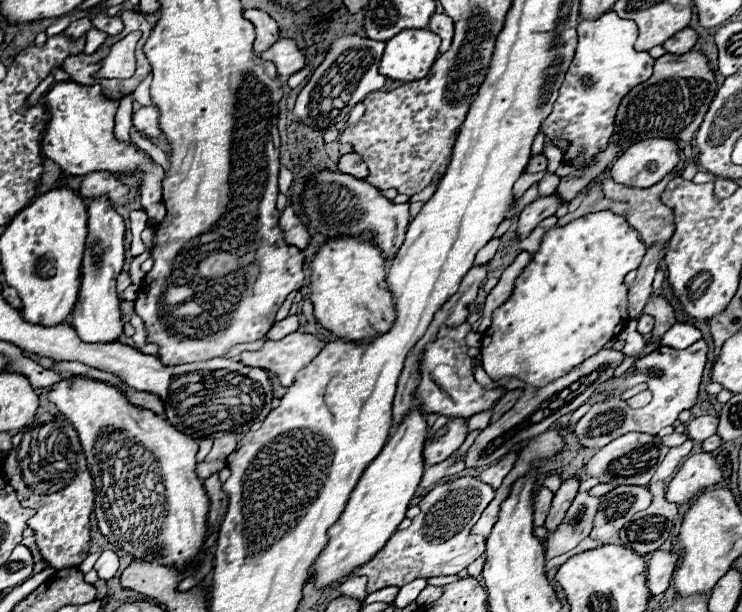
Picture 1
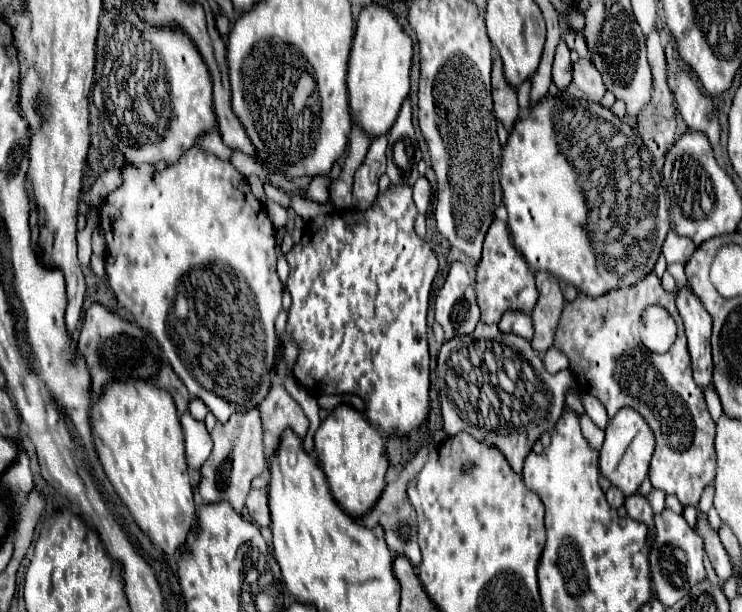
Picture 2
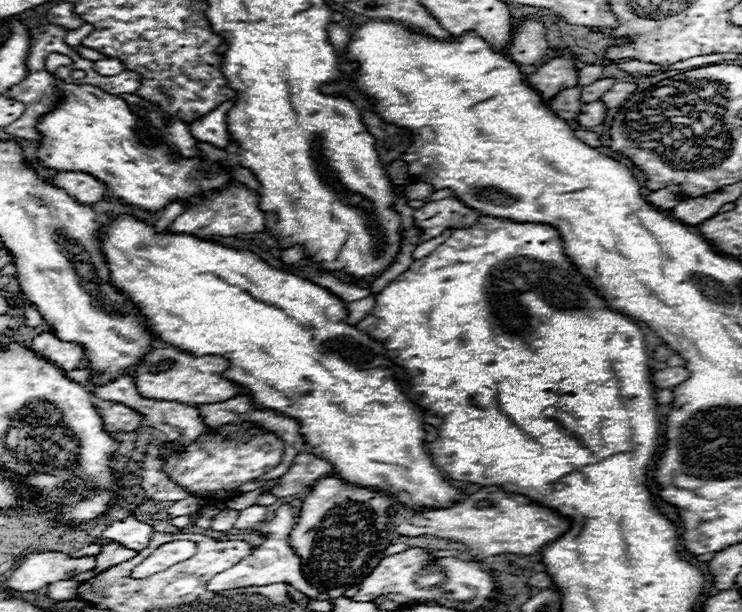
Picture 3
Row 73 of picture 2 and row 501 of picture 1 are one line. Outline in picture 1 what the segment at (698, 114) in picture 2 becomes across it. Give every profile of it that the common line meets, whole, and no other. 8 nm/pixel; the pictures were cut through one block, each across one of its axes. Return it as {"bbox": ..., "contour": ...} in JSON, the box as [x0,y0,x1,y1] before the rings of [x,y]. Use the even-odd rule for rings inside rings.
{"bbox":[666,452,722,504],"contour":[[[708,452],[694,454],[686,458],[686,462],[676,472],[676,476],[670,480],[666,490],[666,500],[674,504],[688,502],[696,492],[720,480],[722,480],[722,472],[716,460]]]}

